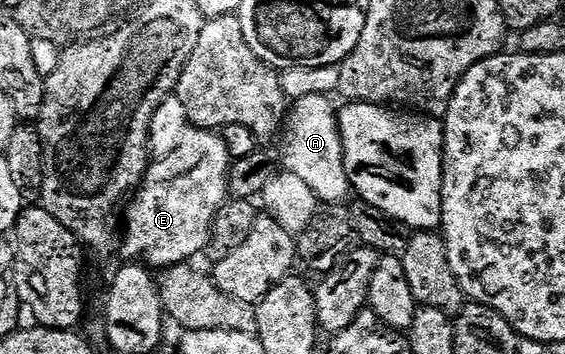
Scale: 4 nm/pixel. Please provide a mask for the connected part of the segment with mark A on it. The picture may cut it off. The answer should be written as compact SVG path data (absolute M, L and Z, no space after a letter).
M328 94L303 96L302 98L296 99L296 101L290 105L289 113L285 115L285 125L279 135L279 143L281 142L280 165L284 167L288 173L299 176L299 180L303 180L304 183L307 184L307 188L311 188L311 192L315 192L318 203L321 204L341 204L344 203L341 201L347 196L350 197L351 194L347 168L343 160L341 133L337 127L339 110L336 105L333 107L333 100Z

